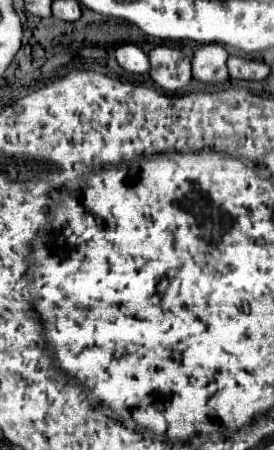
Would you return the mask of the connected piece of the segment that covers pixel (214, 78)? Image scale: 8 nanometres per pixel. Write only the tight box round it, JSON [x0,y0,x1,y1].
[192,45,228,83]

